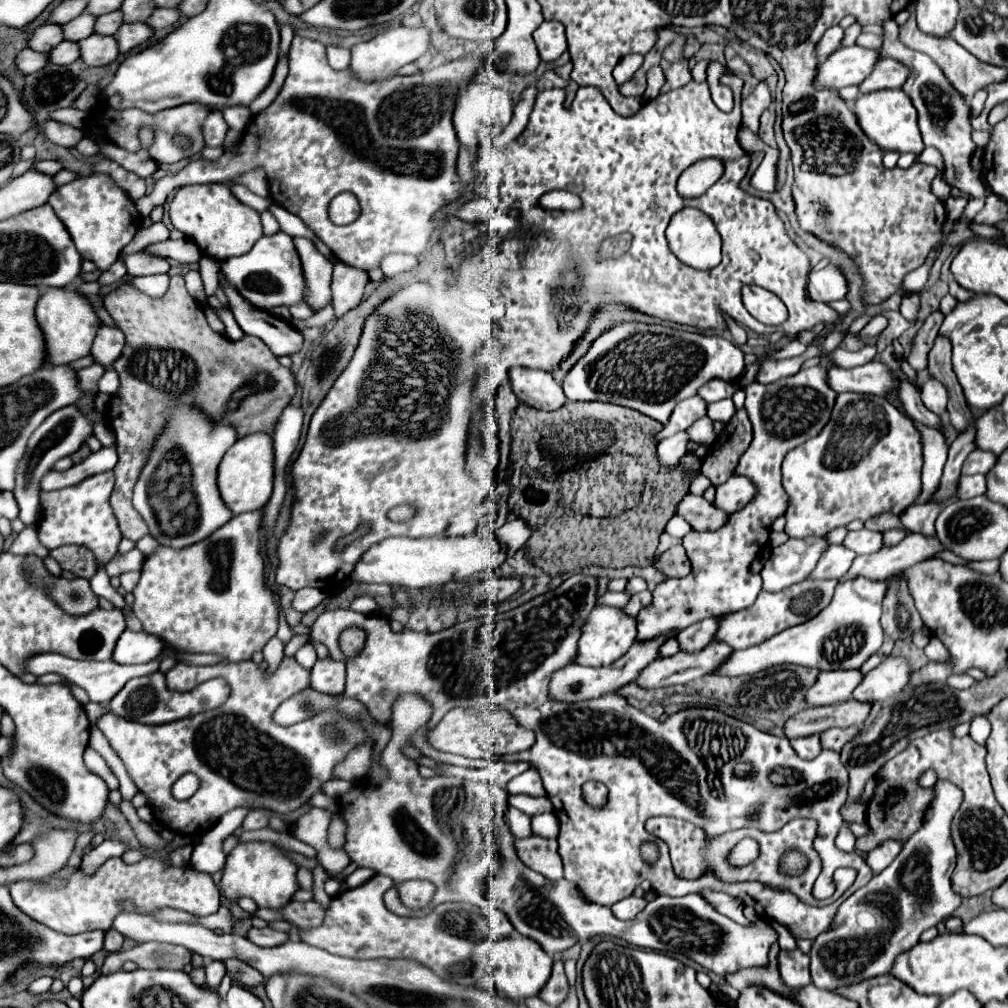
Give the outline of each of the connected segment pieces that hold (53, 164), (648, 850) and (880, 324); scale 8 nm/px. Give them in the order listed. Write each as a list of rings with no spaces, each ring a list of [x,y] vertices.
[[[54,160],[40,161],[36,164],[36,170],[47,175],[54,175],[62,168],[62,165],[58,161]]]
[[[653,842],[643,843],[640,847],[642,858],[646,862],[654,862],[659,857],[657,845]]]
[[[876,315],[876,317],[872,317],[872,319],[868,321],[868,325],[862,329],[862,335],[868,335],[868,337],[880,335],[880,333],[886,329],[886,325],[888,325],[886,317],[882,317],[882,315]]]

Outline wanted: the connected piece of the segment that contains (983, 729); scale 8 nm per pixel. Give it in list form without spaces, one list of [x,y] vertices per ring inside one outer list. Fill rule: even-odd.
[[[982,715],[982,717],[976,717],[976,719],[970,723],[970,737],[972,737],[976,743],[984,745],[986,739],[988,739],[988,735],[990,735],[990,721],[988,721],[984,715]]]

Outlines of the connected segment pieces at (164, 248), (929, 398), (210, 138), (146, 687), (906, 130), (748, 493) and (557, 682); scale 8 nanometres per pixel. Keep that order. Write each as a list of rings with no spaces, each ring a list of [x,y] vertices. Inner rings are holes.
[[[168,239],[162,243],[148,245],[144,251],[150,255],[156,255],[156,257],[164,257],[164,259],[180,261],[180,263],[198,263],[202,257],[202,251],[190,239],[180,239],[180,241]]]
[[[928,379],[920,387],[920,399],[930,411],[936,411],[938,415],[942,415],[946,411],[948,393],[946,393],[944,385],[940,385],[940,381],[936,381],[936,379]]]
[[[221,110],[212,111],[204,119],[202,135],[204,135],[204,141],[206,141],[208,147],[222,147],[222,141],[224,141],[226,131],[228,131],[228,125],[224,123]]]
[[[156,671],[146,677],[136,677],[124,685],[124,689],[108,703],[108,709],[120,717],[126,717],[130,721],[140,721],[146,725],[162,725],[162,723],[172,723],[196,713],[202,713],[206,709],[216,709],[228,699],[230,687],[224,679],[210,679],[200,683],[192,691],[170,691],[166,687],[166,677],[164,673]]]
[[[888,89],[888,91],[874,91],[860,95],[854,103],[854,111],[858,115],[860,127],[876,145],[884,151],[898,151],[898,153],[914,153],[920,155],[924,149],[920,131],[918,131],[918,115],[910,101],[910,97],[902,89]]]
[[[732,475],[726,483],[718,485],[714,505],[728,513],[736,513],[744,509],[744,505],[748,505],[748,501],[752,501],[754,495],[756,495],[756,485],[752,485],[748,477]]]
[[[674,631],[672,633],[664,633],[660,637],[654,637],[652,641],[634,641],[634,645],[628,649],[628,653],[624,657],[620,657],[616,663],[612,663],[610,667],[594,669],[594,667],[582,667],[582,665],[576,665],[576,663],[566,665],[564,669],[560,669],[560,671],[556,671],[552,675],[552,679],[550,679],[550,695],[554,699],[558,699],[558,701],[570,701],[572,703],[572,701],[600,697],[600,695],[610,693],[610,691],[618,691],[622,685],[626,685],[630,681],[636,681],[640,671],[660,657],[658,649],[670,637],[674,637]]]

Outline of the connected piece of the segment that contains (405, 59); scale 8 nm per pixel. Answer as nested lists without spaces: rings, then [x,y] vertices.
[[[396,25],[386,29],[384,33],[378,33],[374,39],[358,43],[352,47],[352,61],[350,69],[352,73],[362,79],[362,81],[376,81],[376,79],[388,79],[392,77],[402,65],[412,63],[420,59],[426,51],[430,49],[430,31],[420,25],[420,27],[404,27]]]

